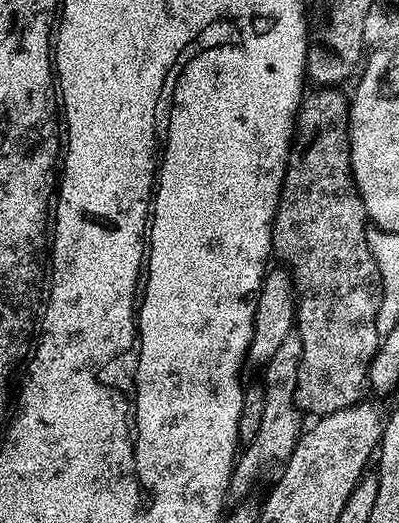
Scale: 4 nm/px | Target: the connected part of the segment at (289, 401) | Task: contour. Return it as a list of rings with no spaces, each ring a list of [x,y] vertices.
[[[291,332],[285,337],[283,344],[277,347],[277,352],[273,359],[264,366],[263,373],[265,379],[262,380],[264,389],[265,405],[263,407],[263,417],[261,426],[257,431],[256,438],[251,444],[244,448],[242,454],[238,456],[232,472],[231,483],[228,494],[237,501],[244,500],[244,497],[260,479],[261,475],[273,464],[286,464],[295,450],[299,436],[303,432],[301,419],[302,412],[295,407],[295,393],[297,371],[300,367],[301,339],[298,332]]]

